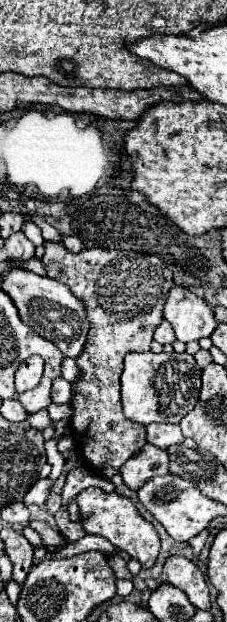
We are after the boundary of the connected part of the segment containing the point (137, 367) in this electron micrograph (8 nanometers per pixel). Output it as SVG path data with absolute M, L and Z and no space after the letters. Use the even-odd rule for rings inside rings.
M127 353L121 373L121 401L127 419L141 425L179 423L197 403L201 369L189 353Z

